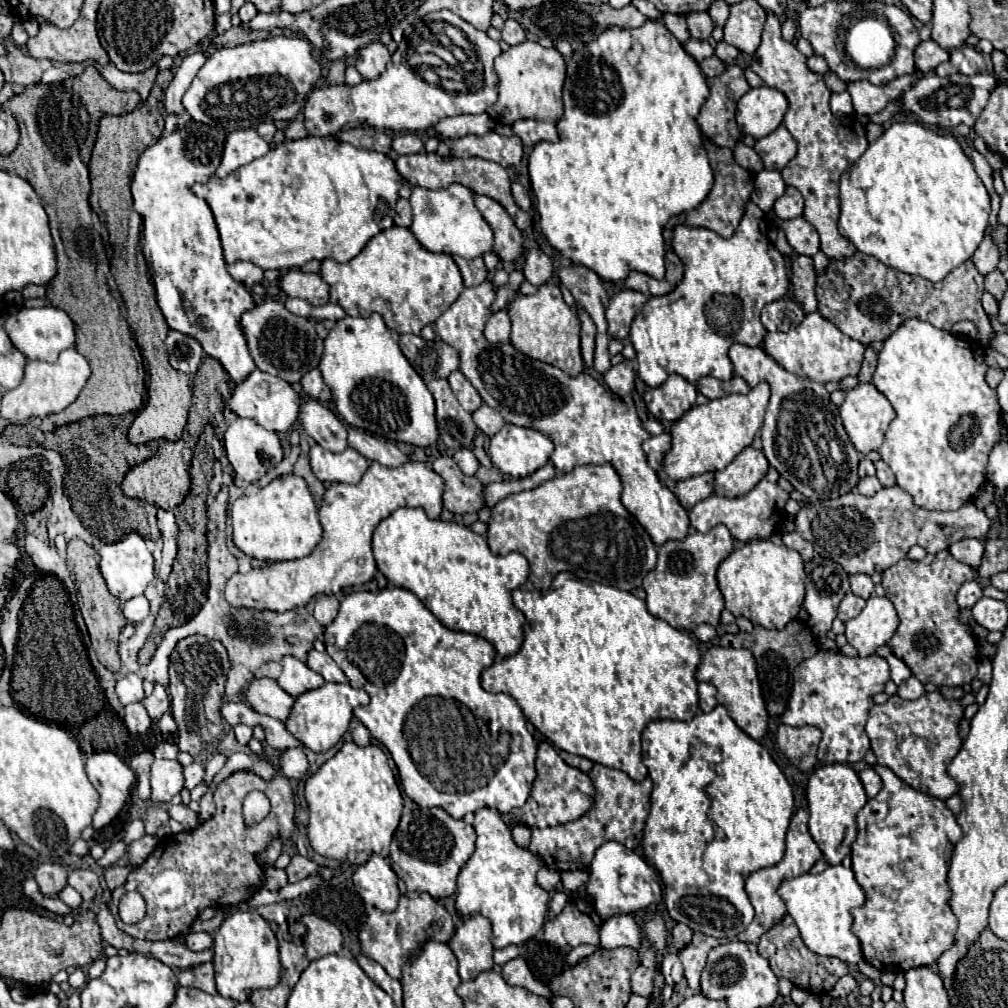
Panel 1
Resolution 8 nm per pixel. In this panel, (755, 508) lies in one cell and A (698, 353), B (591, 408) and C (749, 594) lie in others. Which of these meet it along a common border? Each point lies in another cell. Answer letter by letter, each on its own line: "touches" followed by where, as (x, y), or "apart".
A: apart
B: touches (688, 519)
C: touches (753, 539)

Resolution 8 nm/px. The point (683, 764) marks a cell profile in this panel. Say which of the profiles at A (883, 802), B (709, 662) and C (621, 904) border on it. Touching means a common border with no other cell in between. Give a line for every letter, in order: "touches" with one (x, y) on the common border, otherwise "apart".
A: apart
B: touches (737, 724)
C: touches (658, 874)

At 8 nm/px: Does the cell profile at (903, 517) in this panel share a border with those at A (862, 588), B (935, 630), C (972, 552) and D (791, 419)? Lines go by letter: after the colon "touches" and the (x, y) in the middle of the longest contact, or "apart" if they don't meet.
A: touches (860, 572)
B: touches (893, 564)
C: touches (964, 538)
D: touches (833, 498)

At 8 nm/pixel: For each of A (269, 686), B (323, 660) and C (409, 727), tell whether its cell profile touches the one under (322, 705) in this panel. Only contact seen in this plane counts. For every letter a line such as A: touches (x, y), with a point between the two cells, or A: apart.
A: touches (291, 710)
B: touches (337, 682)
C: touches (359, 705)

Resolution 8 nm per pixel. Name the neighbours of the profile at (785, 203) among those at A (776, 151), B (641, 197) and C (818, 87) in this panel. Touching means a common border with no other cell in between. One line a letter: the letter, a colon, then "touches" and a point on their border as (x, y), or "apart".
A: apart
B: apart
C: touches (801, 196)

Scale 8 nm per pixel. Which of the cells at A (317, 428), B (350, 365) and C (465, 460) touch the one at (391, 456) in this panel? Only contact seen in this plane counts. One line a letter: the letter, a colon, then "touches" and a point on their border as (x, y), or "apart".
A: touches (346, 437)
B: touches (372, 434)
C: apart

